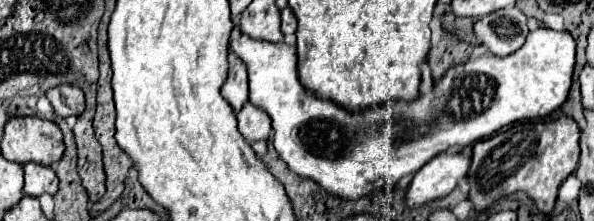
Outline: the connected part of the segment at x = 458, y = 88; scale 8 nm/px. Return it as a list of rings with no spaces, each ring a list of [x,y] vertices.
[[[538,27],[530,33],[528,41],[516,53],[508,57],[482,55],[472,63],[456,65],[450,69],[440,81],[440,89],[444,91],[440,103],[434,107],[430,117],[426,119],[426,99],[422,97],[416,103],[386,103],[382,107],[368,109],[364,113],[348,113],[346,109],[334,105],[332,101],[316,99],[310,91],[306,91],[296,75],[296,45],[288,43],[268,43],[254,41],[246,35],[230,41],[230,51],[246,65],[248,81],[250,81],[250,103],[268,113],[272,119],[274,131],[274,149],[286,165],[312,181],[316,181],[326,193],[342,197],[342,199],[360,199],[376,189],[398,183],[402,177],[416,173],[422,165],[426,165],[432,157],[444,153],[450,147],[468,147],[476,141],[490,137],[500,127],[520,121],[520,119],[540,119],[556,109],[560,109],[572,85],[574,73],[574,49],[576,41],[568,31],[554,31],[546,27]]]

